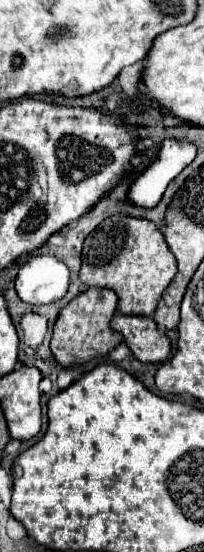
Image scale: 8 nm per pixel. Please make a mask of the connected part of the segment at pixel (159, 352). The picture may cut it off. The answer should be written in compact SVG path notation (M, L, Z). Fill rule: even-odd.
M115 315L111 327L119 331L141 363L163 363L171 357L171 343L151 317Z

